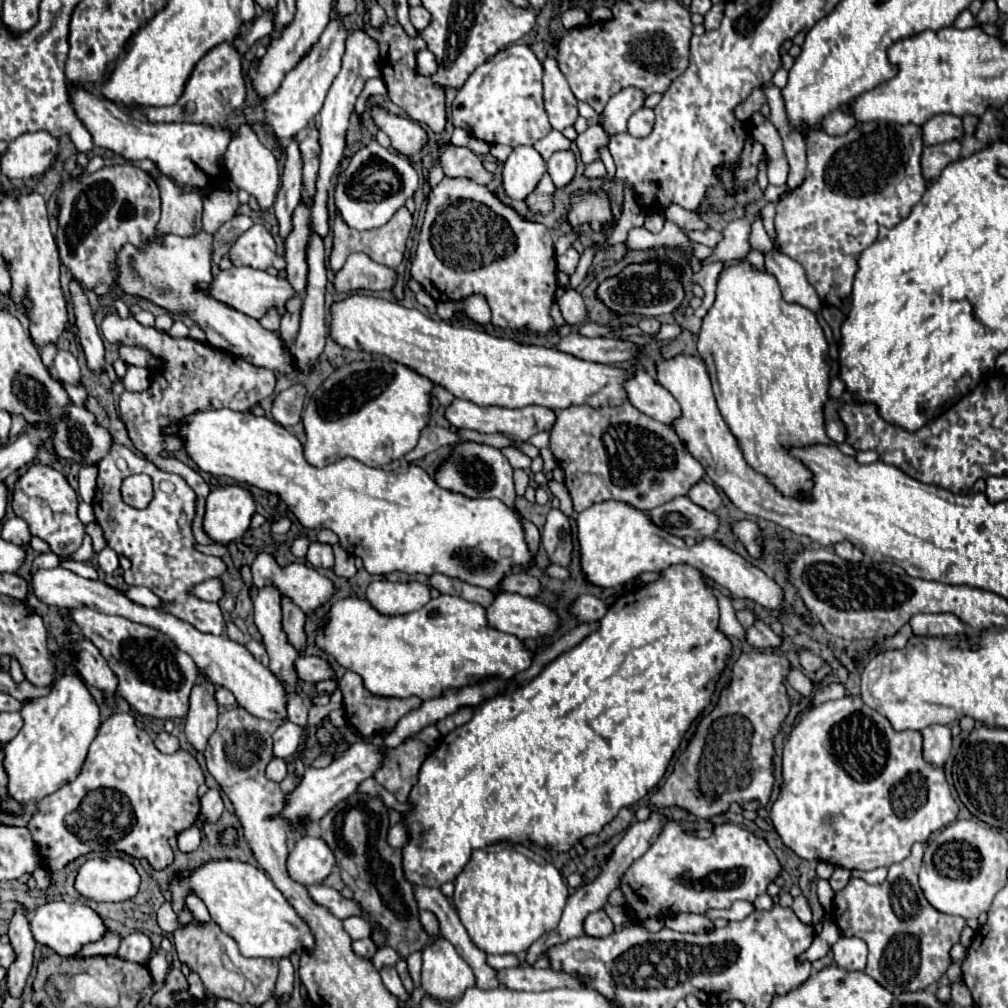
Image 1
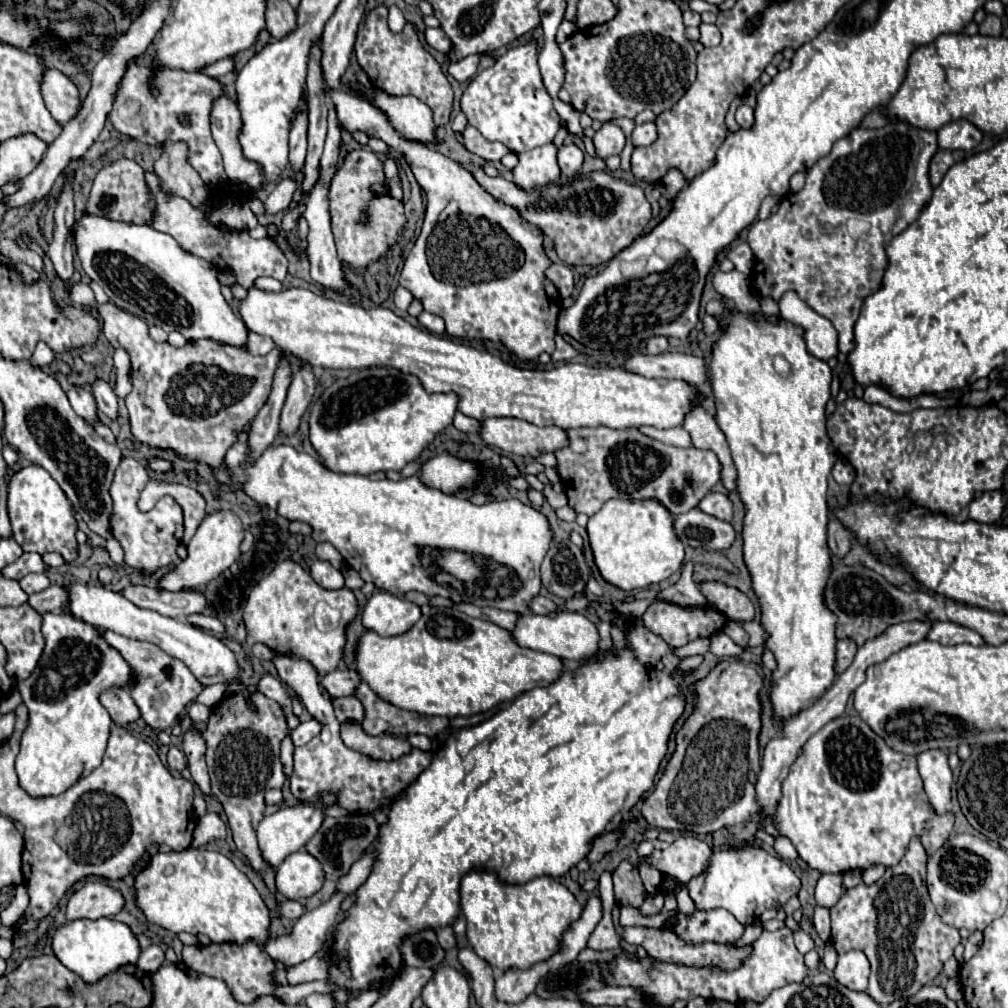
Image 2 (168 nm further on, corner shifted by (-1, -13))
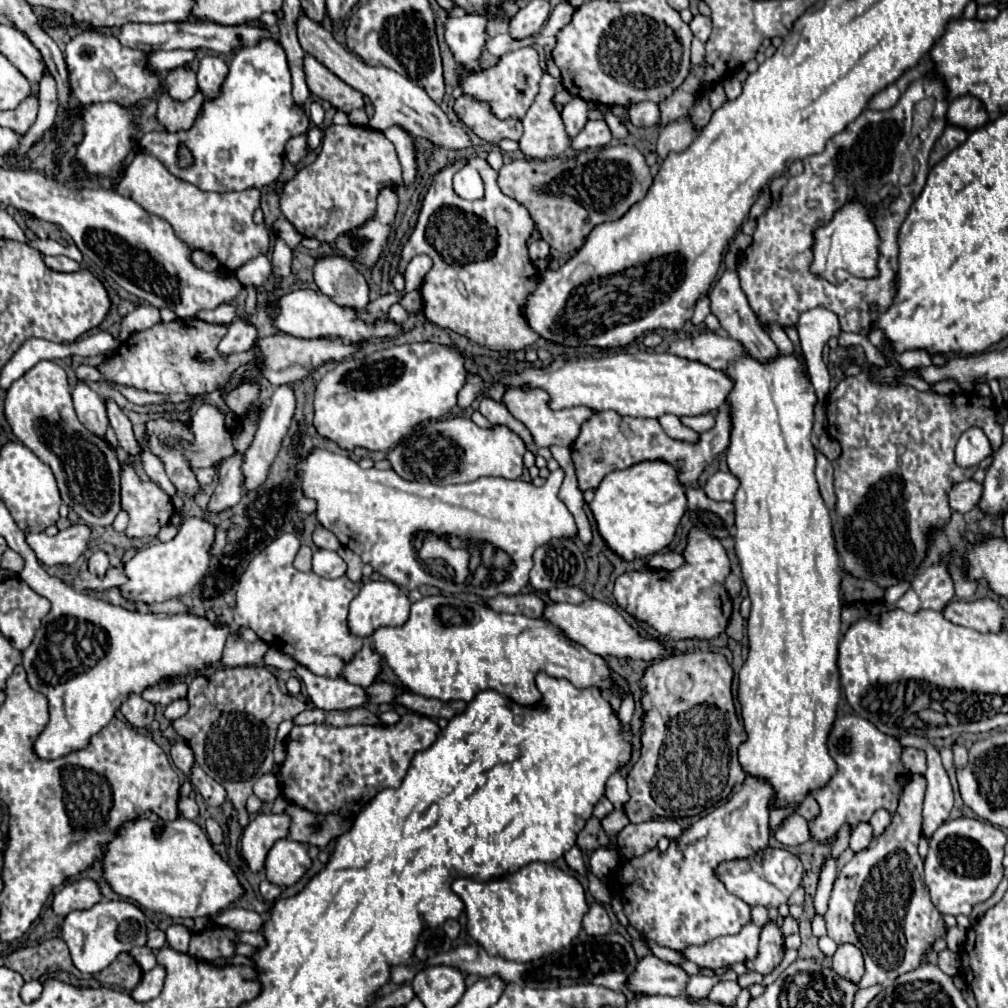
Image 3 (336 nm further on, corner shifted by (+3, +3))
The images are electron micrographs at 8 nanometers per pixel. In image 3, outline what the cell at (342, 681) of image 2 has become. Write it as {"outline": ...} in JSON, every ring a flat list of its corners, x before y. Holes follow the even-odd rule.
{"outline":[[366,642,364,648,344,666,342,676,350,684,360,684,360,686,368,688,372,682,376,682,380,672,382,672,382,658,374,650,374,646,370,642]]}

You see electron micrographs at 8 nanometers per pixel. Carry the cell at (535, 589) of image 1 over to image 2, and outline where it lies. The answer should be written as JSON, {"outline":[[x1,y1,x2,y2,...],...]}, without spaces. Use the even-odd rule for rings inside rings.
{"outline":[[534,596,532,602,530,602,530,610,534,614,550,614,550,612,556,612,558,606,550,600,550,598,544,598,544,596]]}

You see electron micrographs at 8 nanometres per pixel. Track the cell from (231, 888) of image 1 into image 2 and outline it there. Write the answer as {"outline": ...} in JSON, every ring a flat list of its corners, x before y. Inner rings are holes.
{"outline":[[188,848,184,852,168,852,150,858,150,864,136,876,136,894,138,906,146,914,146,918,170,932,190,932,190,934,206,934,212,942,230,942,230,944,258,944,264,946,270,934,270,910,264,904,260,892,248,880,244,872,240,872,234,862,220,852,210,852,202,848]]}

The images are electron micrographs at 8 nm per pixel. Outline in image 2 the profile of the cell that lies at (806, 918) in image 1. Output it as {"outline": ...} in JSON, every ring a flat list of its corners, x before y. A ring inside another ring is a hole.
{"outline":[[802,928,794,932,794,942,796,942,796,948,798,948,802,954,806,954,806,952,810,952,810,950,814,948,812,936,810,936,808,932,804,932]]}

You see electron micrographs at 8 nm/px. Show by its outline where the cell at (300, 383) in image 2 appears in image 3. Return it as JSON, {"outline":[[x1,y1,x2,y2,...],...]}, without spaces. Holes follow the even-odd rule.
{"outline":[[278,386,278,390,274,392,274,396,270,398,270,404,268,408,264,410,262,418,260,418,260,424,258,424,258,430,254,434,254,440,252,444,248,446,248,450,242,454,242,488,244,490,256,490,258,486,264,484,268,472,270,472,270,466,280,450,280,442,282,438,286,436,288,432,288,426,292,422,292,416,294,416,294,410,296,410,296,400,294,400,294,392,288,388,288,386]]}

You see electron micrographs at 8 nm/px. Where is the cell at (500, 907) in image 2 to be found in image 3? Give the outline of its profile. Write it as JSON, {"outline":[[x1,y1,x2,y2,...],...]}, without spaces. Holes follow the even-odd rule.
{"outline":[[544,862,526,864,514,874,508,874,498,880,488,880,488,882,458,878,452,888,464,902,466,916,468,916,468,934,490,956,500,956,514,962,532,962,568,946,582,930,582,918,588,912,582,884,574,876,556,868,554,864,544,864]]}

